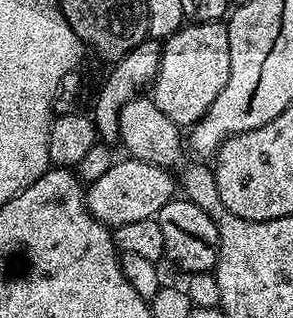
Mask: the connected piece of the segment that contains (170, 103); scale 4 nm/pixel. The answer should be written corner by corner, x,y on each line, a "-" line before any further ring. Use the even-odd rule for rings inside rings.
224,22
182,25
170,39
164,40
157,78
151,84
152,101
155,105
159,105
159,109
163,109
163,113
167,113
167,117
171,117
171,121
175,121
178,127
188,128
194,123
199,123
207,113
207,109
211,109
211,101
215,101
223,85
227,85
230,69
229,28

